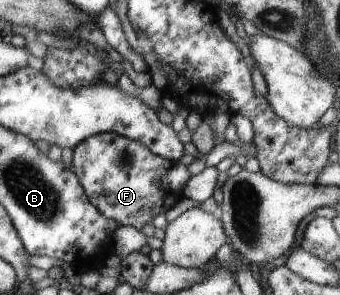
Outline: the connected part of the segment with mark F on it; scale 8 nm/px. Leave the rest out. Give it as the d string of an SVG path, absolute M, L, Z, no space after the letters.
M101 133L88 136L73 148L73 170L79 179L89 202L108 219L113 219L119 227L134 226L140 230L149 221L153 221L158 214L165 214L183 198L183 186L192 177L183 164L171 162L153 154L146 146L133 139L116 135L115 133Z

